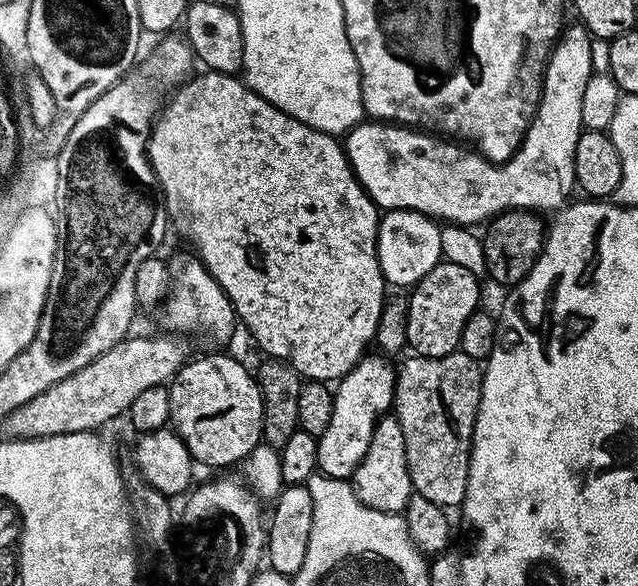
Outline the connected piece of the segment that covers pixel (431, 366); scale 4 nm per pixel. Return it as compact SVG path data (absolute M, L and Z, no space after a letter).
M461 350L441 356L440 358L432 358L431 356L411 355L411 360L406 360L396 372L396 383L394 386L394 402L392 405L393 411L398 411L398 424L402 439L406 441L406 454L410 465L410 481L414 483L414 492L423 495L429 502L436 503L445 510L451 510L463 503L466 500L466 482L470 479L470 458L469 451L472 447L474 438L474 421L478 418L478 407L480 406L480 398L482 397L482 378L484 375L483 369L480 367L479 361Z

